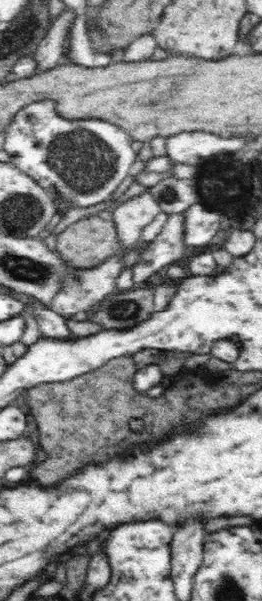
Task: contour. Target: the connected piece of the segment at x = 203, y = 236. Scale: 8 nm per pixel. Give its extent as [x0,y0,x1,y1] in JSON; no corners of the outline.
[184,206,222,246]

